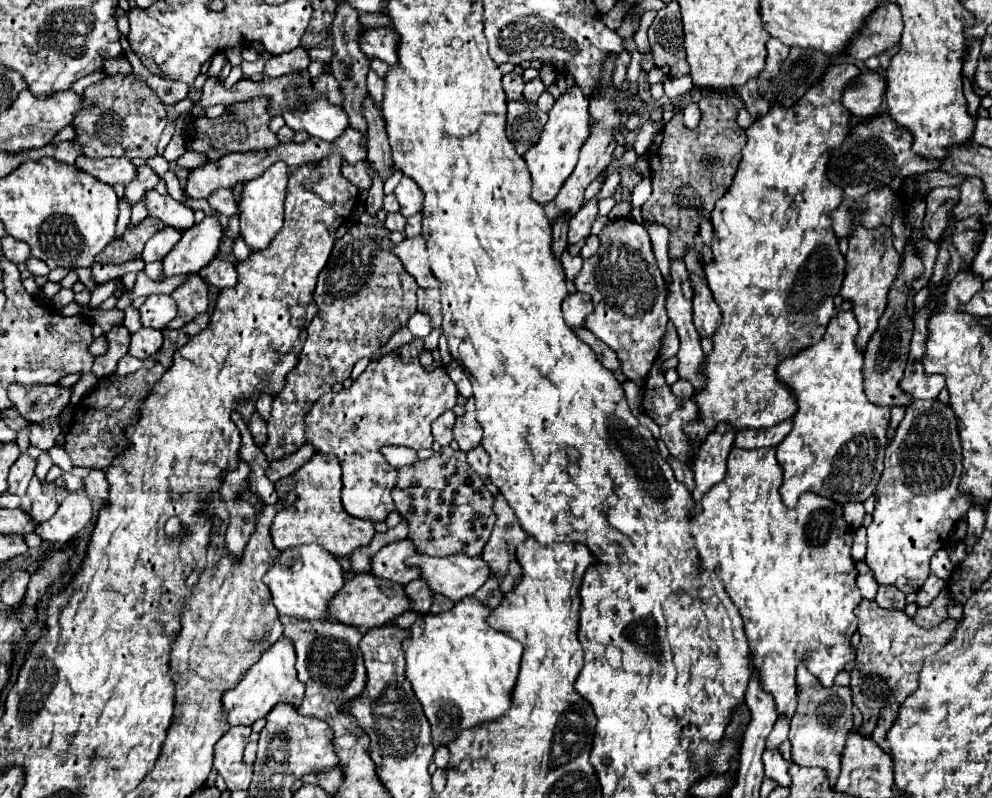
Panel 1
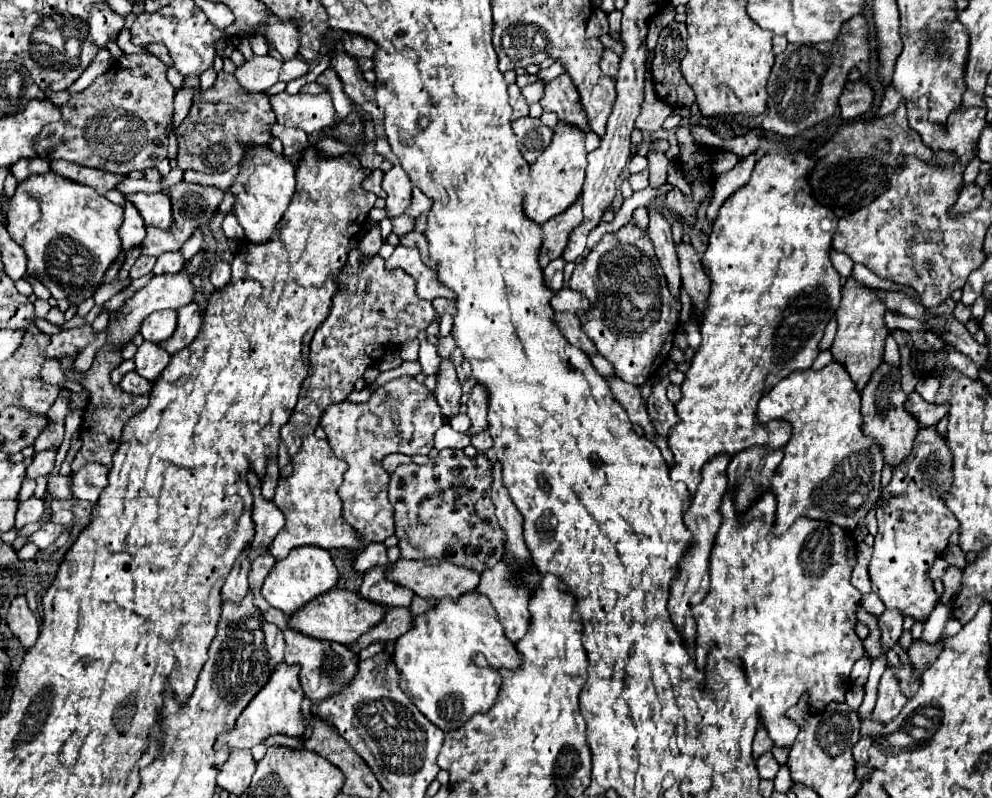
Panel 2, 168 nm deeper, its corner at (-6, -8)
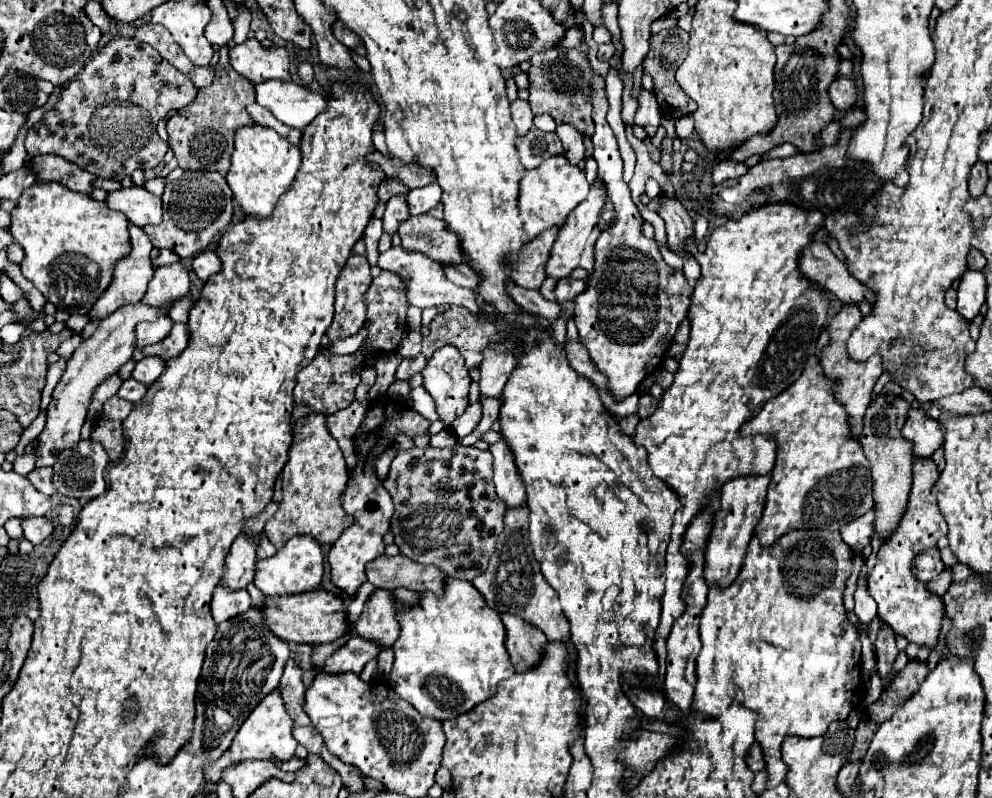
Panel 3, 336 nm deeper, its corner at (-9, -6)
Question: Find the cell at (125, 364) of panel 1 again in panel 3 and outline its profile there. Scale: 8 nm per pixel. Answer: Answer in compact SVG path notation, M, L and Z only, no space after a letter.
M129 378L129 380L125 380L123 386L119 388L119 394L117 394L117 396L135 404L135 402L139 402L145 394L147 394L147 386L141 384L141 382L137 382L137 380L133 380L133 378Z

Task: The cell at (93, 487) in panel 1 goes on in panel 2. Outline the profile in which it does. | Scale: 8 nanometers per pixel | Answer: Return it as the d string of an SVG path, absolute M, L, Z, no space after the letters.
M88 464L72 474L72 492L80 500L96 502L102 488L108 484L108 468L102 464Z

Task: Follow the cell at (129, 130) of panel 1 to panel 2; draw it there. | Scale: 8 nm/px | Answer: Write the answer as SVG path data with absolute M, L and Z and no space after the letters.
M146 54L122 56L104 76L60 106L62 120L40 132L36 152L48 160L68 160L114 174L154 168L168 156L166 128L174 116L174 94L162 60Z

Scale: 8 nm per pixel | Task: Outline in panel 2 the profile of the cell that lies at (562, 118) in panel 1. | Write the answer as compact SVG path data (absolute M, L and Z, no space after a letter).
M558 120L554 128L554 136L548 148L536 158L530 168L530 186L524 198L524 212L538 224L544 224L556 214L562 214L582 192L584 186L584 172L586 172L586 148L584 148L586 132L576 128L574 124L564 124Z

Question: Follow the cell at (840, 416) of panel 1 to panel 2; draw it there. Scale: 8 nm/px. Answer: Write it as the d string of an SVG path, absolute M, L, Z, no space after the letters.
M832 360L822 370L808 372L794 372L780 380L758 404L756 412L760 422L770 422L774 418L788 420L792 424L792 438L784 448L784 458L778 466L778 476L772 478L772 490L776 492L778 510L776 510L776 524L772 528L774 536L784 534L792 522L800 516L826 520L838 524L846 530L854 530L868 510L878 504L880 500L880 476L884 466L884 456L880 456L880 446L876 440L868 440L862 432L862 412L860 412L860 392L856 390L854 380L848 376L844 364Z

